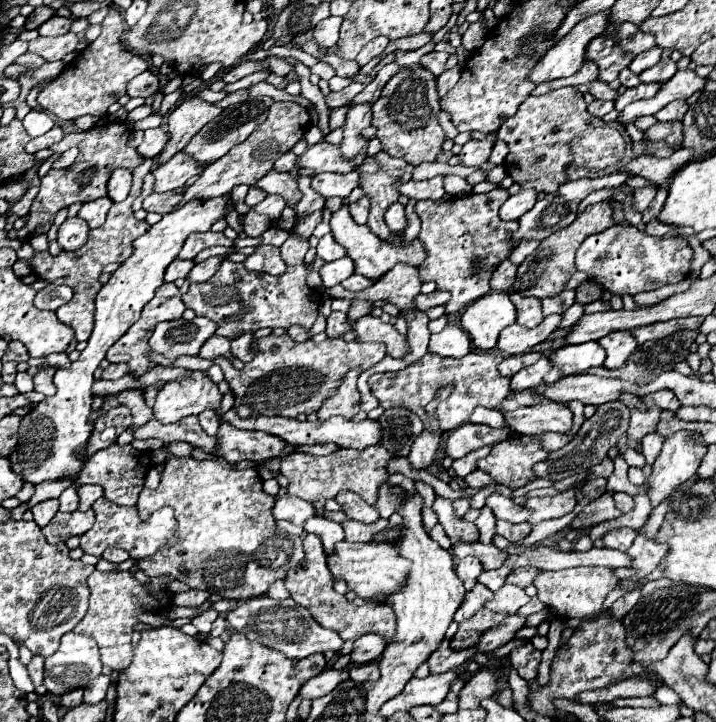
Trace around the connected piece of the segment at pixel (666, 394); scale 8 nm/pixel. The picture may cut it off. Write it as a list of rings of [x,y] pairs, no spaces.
[[[656,390],[656,392],[648,394],[648,396],[644,396],[644,404],[646,404],[648,408],[658,406],[658,408],[662,408],[662,410],[672,410],[672,412],[676,412],[676,410],[680,408],[680,402],[678,402],[678,398],[672,394],[672,390]]]

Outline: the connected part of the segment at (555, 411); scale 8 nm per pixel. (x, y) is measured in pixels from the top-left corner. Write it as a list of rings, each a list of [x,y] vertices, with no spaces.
[[[546,398],[538,406],[526,406],[504,414],[506,424],[518,434],[568,434],[572,428],[572,412],[566,406],[554,404]]]

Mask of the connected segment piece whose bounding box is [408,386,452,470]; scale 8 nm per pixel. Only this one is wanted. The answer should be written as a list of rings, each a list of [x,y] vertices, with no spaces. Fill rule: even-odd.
[[[442,386],[436,400],[432,400],[428,406],[426,406],[426,412],[428,412],[428,418],[430,422],[426,424],[426,430],[422,430],[420,438],[416,438],[416,442],[412,444],[412,450],[410,450],[410,464],[414,470],[422,470],[422,468],[428,468],[436,450],[438,450],[438,444],[440,444],[440,424],[436,422],[436,406],[440,404],[440,400],[448,398],[448,394],[452,392],[452,386]]]

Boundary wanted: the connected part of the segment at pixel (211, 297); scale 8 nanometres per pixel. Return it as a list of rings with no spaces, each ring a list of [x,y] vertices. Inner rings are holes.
[[[294,234],[288,236],[288,240],[280,247],[281,257],[286,263],[286,272],[282,276],[250,272],[244,268],[244,264],[226,260],[208,282],[190,284],[182,300],[186,308],[192,308],[196,312],[196,316],[206,316],[216,322],[220,326],[216,334],[222,334],[226,338],[238,338],[246,332],[256,332],[260,328],[290,328],[294,324],[310,330],[318,316],[322,296],[318,290],[306,286],[304,254],[308,252],[308,248],[308,240]]]

